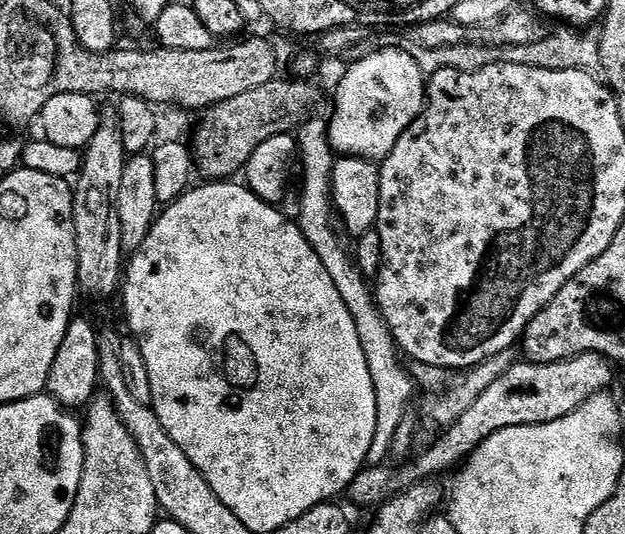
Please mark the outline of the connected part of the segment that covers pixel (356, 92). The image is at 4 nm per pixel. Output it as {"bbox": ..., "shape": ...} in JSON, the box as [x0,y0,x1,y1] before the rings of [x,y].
{"bbox":[328,47,427,162],"shape":[[[383,47],[364,59],[353,62],[342,77],[334,93],[334,114],[328,117],[330,145],[335,154],[343,157],[362,157],[365,161],[381,162],[396,147],[396,139],[408,131],[410,124],[422,114],[426,106],[427,74],[416,63],[413,52],[405,53],[402,47]]]}

